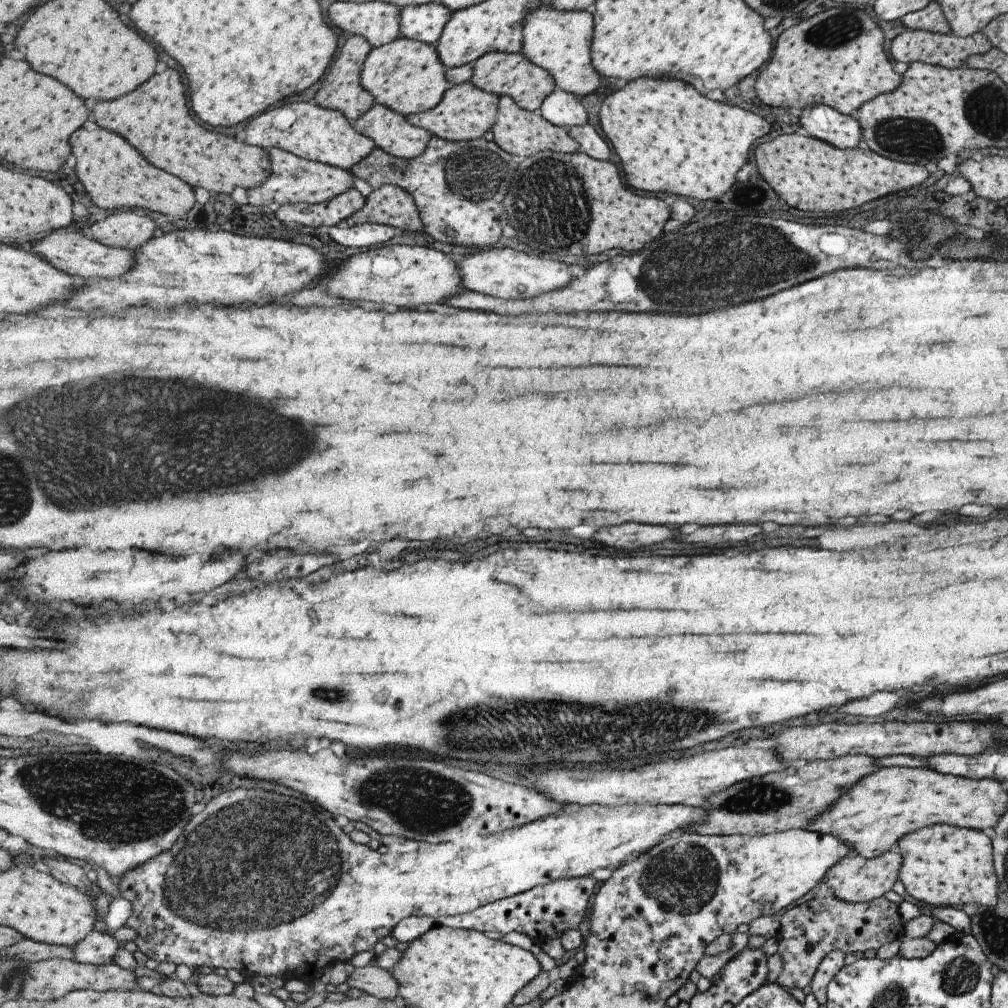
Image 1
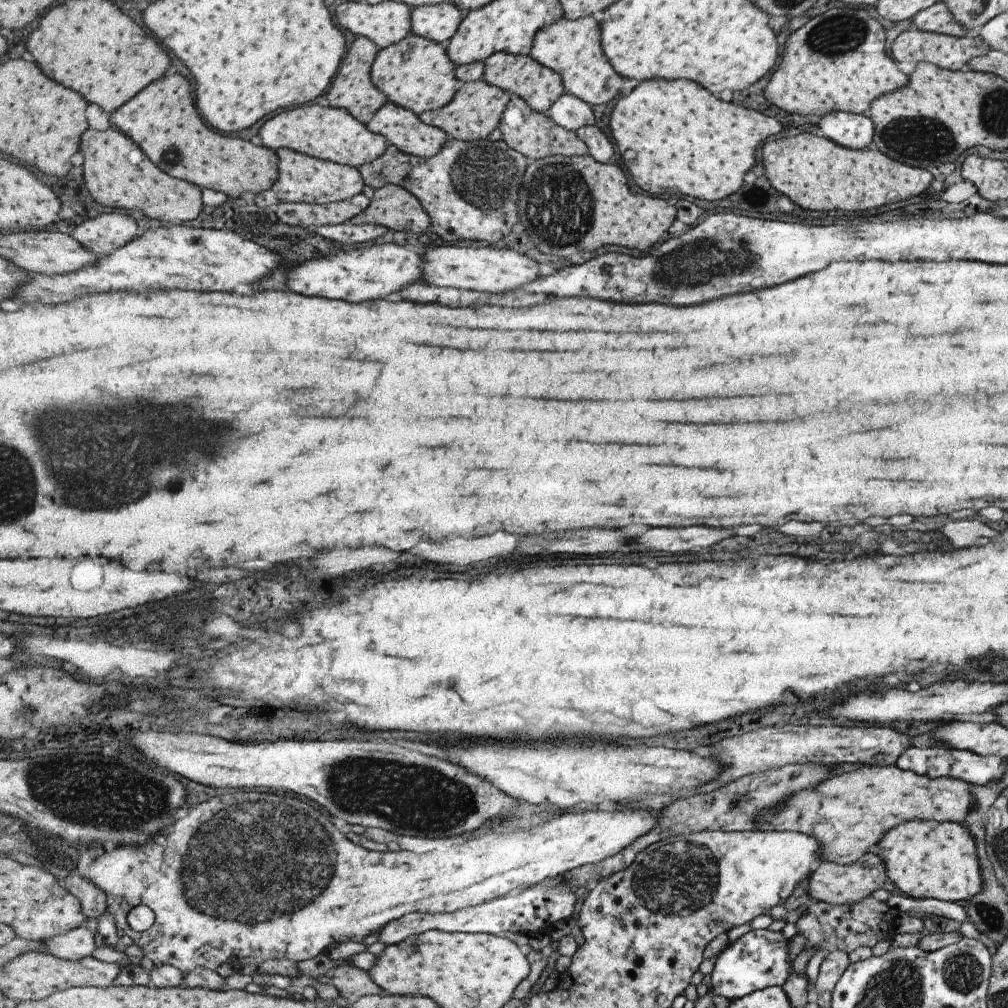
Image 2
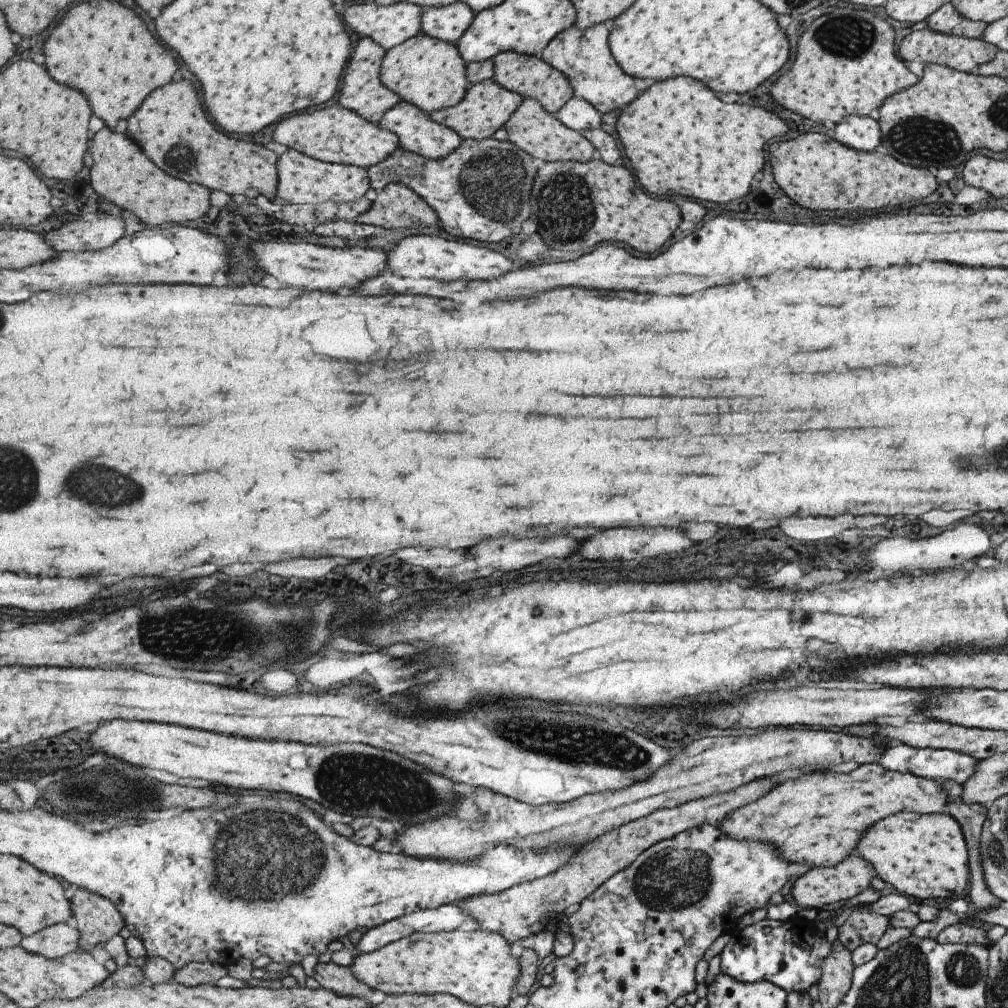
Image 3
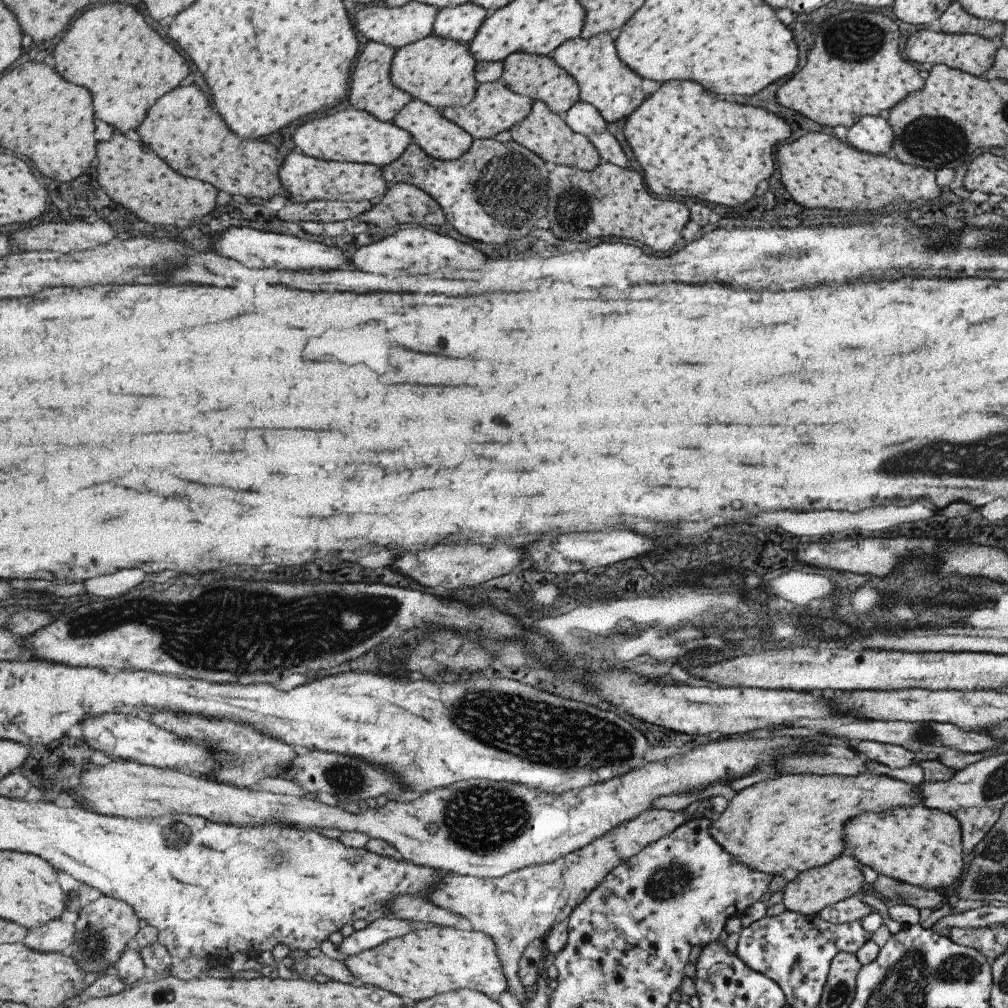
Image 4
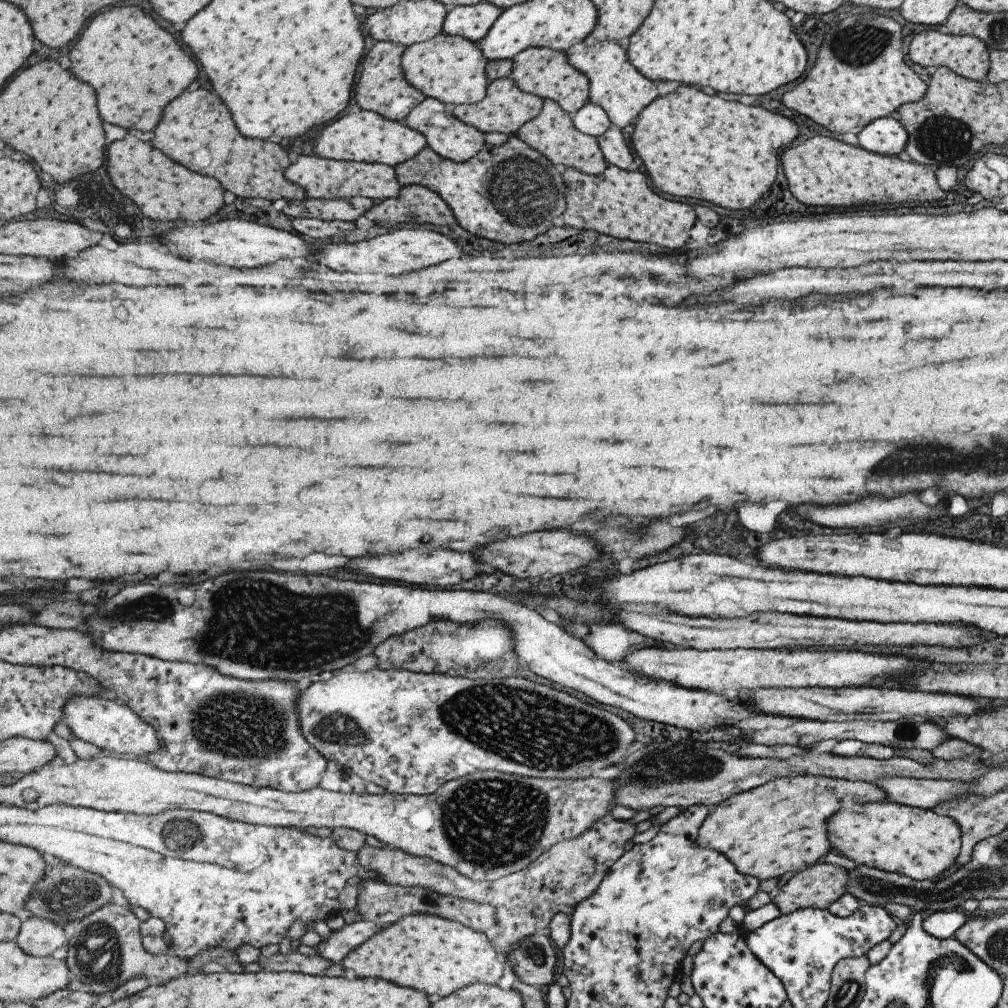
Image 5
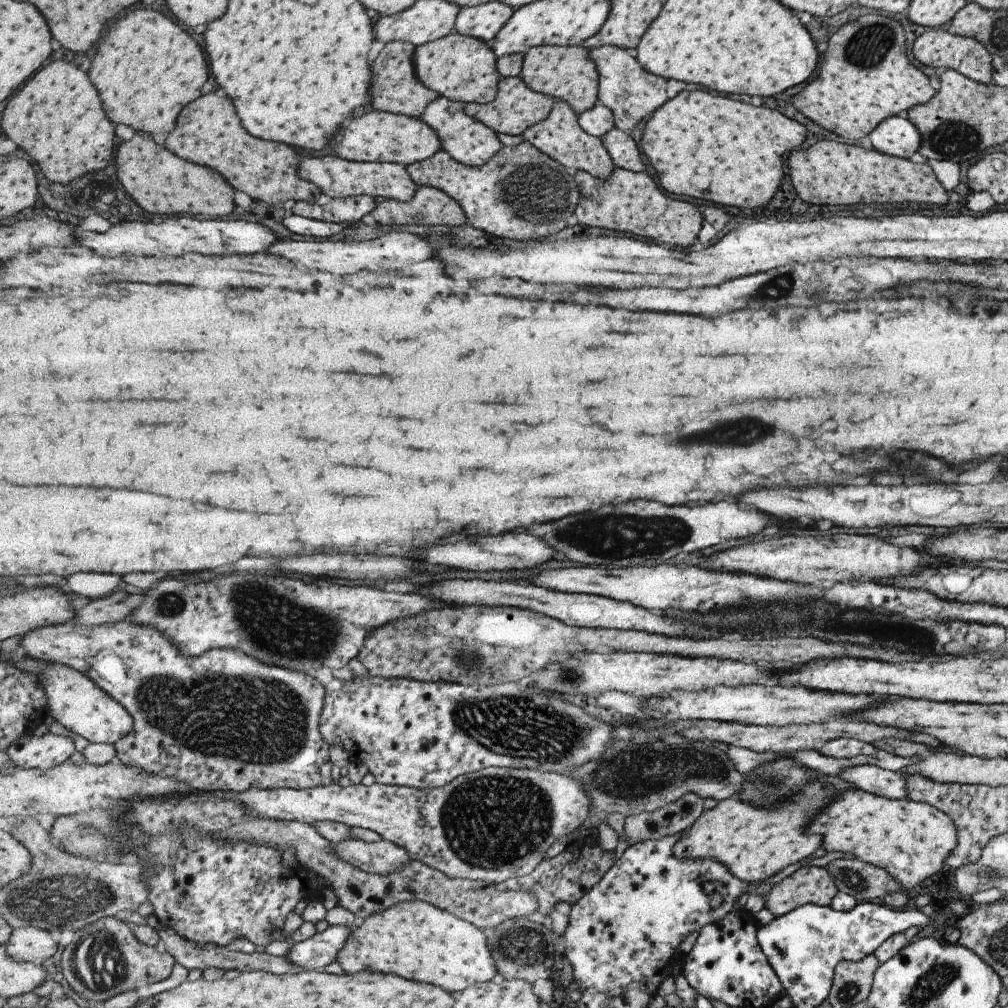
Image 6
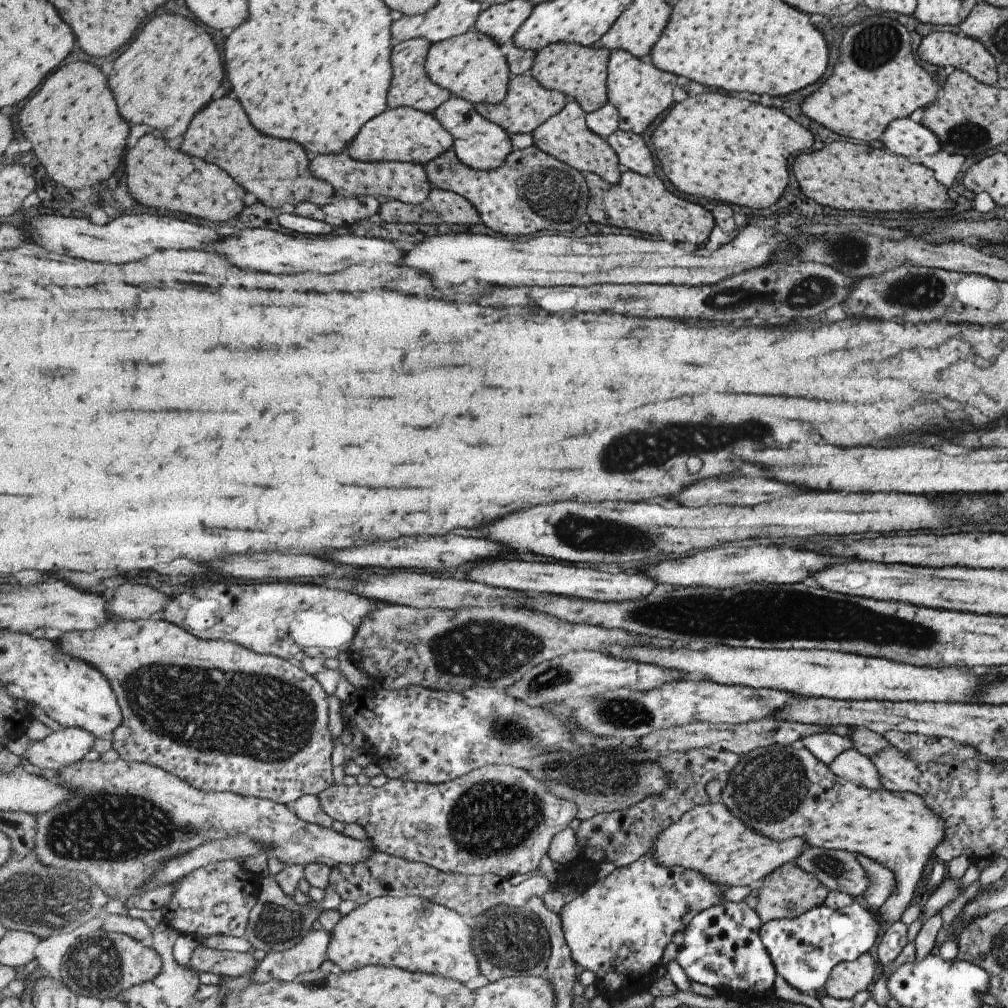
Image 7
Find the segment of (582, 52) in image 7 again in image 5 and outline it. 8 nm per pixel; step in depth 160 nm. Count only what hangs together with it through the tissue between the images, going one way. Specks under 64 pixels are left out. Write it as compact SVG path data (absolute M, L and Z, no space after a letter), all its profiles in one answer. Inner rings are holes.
M539 47L528 48L514 58L511 78L521 90L558 102L563 110L572 116L578 113L589 100L590 81L583 71L570 63L568 53L565 51Z

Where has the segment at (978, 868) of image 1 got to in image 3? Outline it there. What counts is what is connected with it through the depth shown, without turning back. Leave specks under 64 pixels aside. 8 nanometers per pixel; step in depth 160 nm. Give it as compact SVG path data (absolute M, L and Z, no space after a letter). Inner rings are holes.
M899 812L886 816L865 830L855 846L889 890L918 903L947 902L961 895L969 876L967 846L959 824L946 812Z

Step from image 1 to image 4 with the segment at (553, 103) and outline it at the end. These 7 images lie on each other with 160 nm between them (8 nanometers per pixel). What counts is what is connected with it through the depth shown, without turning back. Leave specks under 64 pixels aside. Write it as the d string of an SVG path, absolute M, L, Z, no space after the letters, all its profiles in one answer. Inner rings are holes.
M582 100L572 106L566 112L564 118L575 132L581 133L587 138L597 136L605 131L602 113L591 103Z

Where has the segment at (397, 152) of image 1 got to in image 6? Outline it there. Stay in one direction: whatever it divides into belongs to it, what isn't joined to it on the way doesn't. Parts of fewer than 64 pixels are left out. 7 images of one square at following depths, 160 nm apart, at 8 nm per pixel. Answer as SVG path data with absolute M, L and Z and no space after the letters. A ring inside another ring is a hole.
M439 97L434 100L420 118L435 130L438 130L439 136L442 138L443 150L463 164L472 167L483 166L504 147L493 128L487 126L484 122L479 122L479 119L473 118L466 111L466 104L450 98Z

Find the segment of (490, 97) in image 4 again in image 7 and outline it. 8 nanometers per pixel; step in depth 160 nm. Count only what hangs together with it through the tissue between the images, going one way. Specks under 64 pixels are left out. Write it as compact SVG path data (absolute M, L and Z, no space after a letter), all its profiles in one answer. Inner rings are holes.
M529 72L512 78L508 95L503 102L497 104L477 103L474 108L491 122L502 126L510 135L532 135L534 130L537 130L544 122L560 113L567 106L569 99L564 92L543 86Z

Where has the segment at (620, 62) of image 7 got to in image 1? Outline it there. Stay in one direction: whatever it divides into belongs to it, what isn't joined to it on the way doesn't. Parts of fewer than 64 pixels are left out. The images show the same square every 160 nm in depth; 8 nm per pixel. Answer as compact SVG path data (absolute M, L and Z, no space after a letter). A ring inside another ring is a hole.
M549 3L541 4L537 10L531 10L531 14L527 16L523 30L522 53L536 66L549 71L556 79L556 87L559 89L579 94L579 97L587 96L601 86L601 78L589 60L591 32L594 32L591 14L583 10L563 11Z

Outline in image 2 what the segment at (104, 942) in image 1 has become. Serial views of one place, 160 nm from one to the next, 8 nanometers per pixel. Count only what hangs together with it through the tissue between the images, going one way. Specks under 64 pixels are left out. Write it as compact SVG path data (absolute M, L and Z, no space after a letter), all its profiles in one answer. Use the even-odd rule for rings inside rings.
M86 926L70 930L58 937L46 938L41 942L47 953L72 961L91 957L97 944L103 943L100 937L88 930Z

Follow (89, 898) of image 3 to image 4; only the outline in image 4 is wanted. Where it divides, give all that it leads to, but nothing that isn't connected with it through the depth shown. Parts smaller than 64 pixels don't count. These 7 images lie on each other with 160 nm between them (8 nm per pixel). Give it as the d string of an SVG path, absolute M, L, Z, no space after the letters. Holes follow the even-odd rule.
M103 895L91 901L79 911L76 925L76 937L71 946L70 955L75 962L88 972L105 972L105 967L116 966L129 947L134 945L137 933L140 931L139 915L136 910L124 900Z

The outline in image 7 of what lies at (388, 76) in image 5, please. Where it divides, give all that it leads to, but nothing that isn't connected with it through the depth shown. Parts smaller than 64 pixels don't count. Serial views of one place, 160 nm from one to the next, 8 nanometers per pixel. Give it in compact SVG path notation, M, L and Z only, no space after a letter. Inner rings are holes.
M418 38L395 46L395 54L393 54L395 78L391 84L391 108L397 108L397 106L413 107L434 113L453 96L450 90L439 86L439 83L436 83L427 72L427 57L433 45L434 43L426 38Z

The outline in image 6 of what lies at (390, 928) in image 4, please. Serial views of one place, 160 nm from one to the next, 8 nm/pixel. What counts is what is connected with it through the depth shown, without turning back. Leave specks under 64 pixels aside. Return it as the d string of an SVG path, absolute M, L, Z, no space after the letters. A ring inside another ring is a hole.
M328 926L325 931L315 933L304 942L295 943L287 958L299 969L320 971L331 962L337 961L352 933L352 927Z

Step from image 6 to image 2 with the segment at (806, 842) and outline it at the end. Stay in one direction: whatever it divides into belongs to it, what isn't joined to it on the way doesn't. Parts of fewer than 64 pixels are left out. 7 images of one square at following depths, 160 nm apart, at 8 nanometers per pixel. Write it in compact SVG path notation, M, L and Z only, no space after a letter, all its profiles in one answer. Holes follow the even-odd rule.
M863 765L861 768L853 770L853 772L839 774L839 776L831 775L827 780L825 780L825 782L819 782L819 786L815 786L815 788L811 788L811 790L799 790L797 794L791 794L791 798L787 798L781 806L777 806L777 810L775 810L773 814L765 814L765 816L759 818L759 822L757 822L757 831L792 831L811 836L811 838L815 838L815 840L819 842L819 857L822 861L833 862L834 864L841 865L852 864L855 860L859 860L859 858L861 858L861 856L872 847L875 847L883 838L883 834L887 834L887 830L894 829L895 826L899 826L901 822L909 822L911 820L931 820L937 822L955 822L962 825L965 816L967 816L967 812L971 810L971 806L975 806L976 799L971 792L972 786L973 784L968 784L967 782L963 782L963 780L955 778L938 777L931 779L926 775L919 775L907 770L900 770L896 765Z

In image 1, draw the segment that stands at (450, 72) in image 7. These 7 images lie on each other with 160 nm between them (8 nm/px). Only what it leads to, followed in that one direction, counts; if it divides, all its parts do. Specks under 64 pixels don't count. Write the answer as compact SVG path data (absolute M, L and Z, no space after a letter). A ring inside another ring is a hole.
M406 37L397 38L390 44L373 47L367 56L362 73L362 86L373 94L376 104L381 104L395 112L409 117L435 109L450 88L446 76L446 66L439 58L436 45Z

